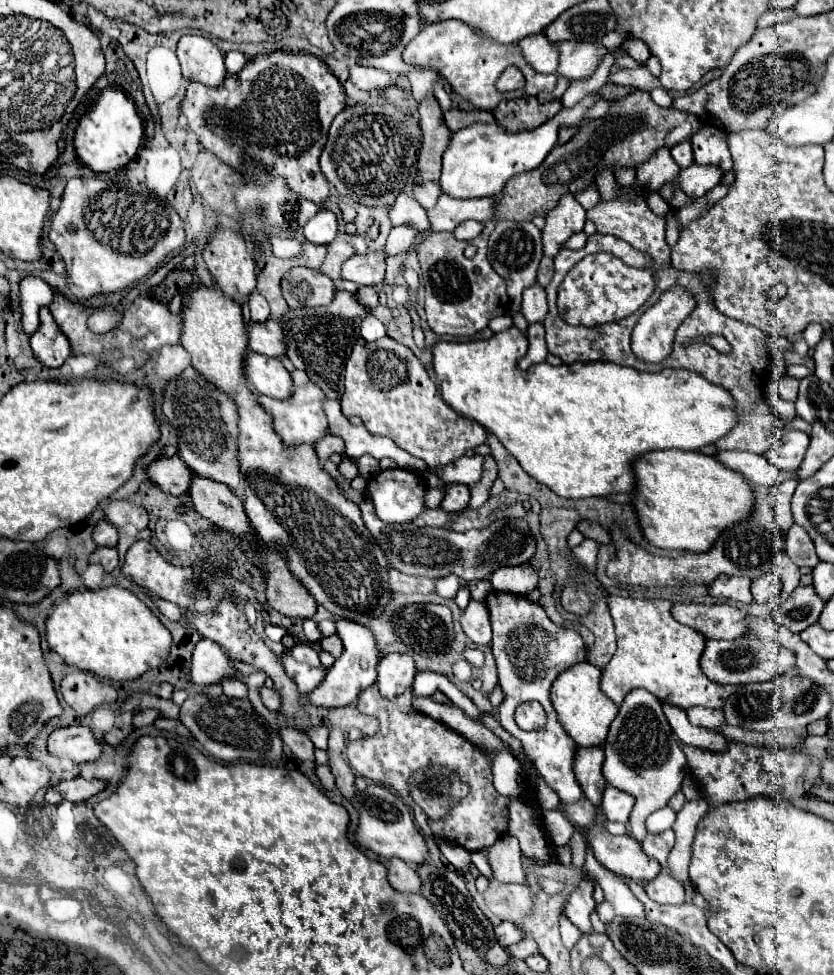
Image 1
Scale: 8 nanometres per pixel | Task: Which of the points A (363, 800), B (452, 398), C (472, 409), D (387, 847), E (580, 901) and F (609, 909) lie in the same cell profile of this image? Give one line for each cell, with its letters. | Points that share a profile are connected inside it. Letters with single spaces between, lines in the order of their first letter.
A D
B C
E
F

